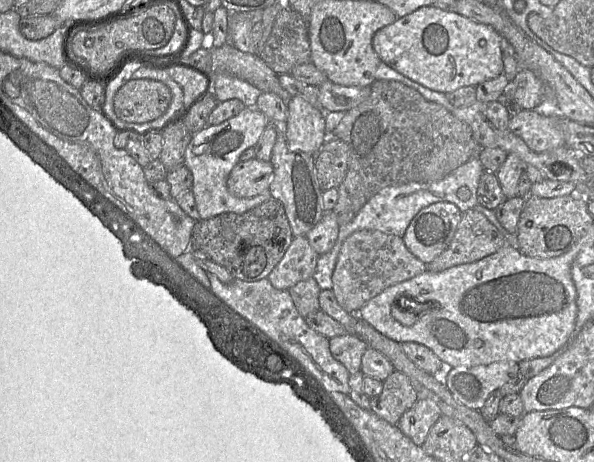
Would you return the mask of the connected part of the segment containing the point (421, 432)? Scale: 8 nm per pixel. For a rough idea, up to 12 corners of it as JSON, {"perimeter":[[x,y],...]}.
{"perimeter":[[418,399],[398,427],[422,446],[442,416],[435,402]]}

